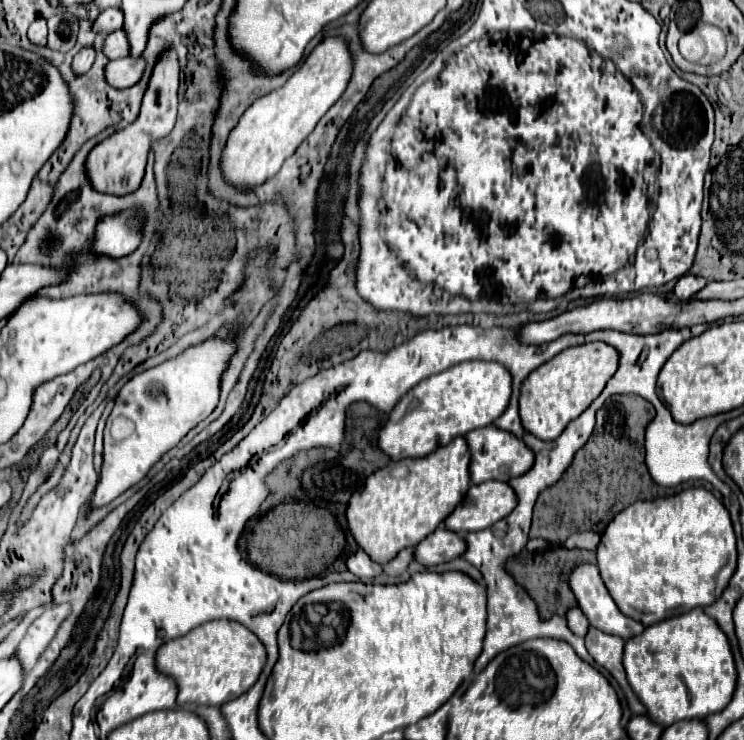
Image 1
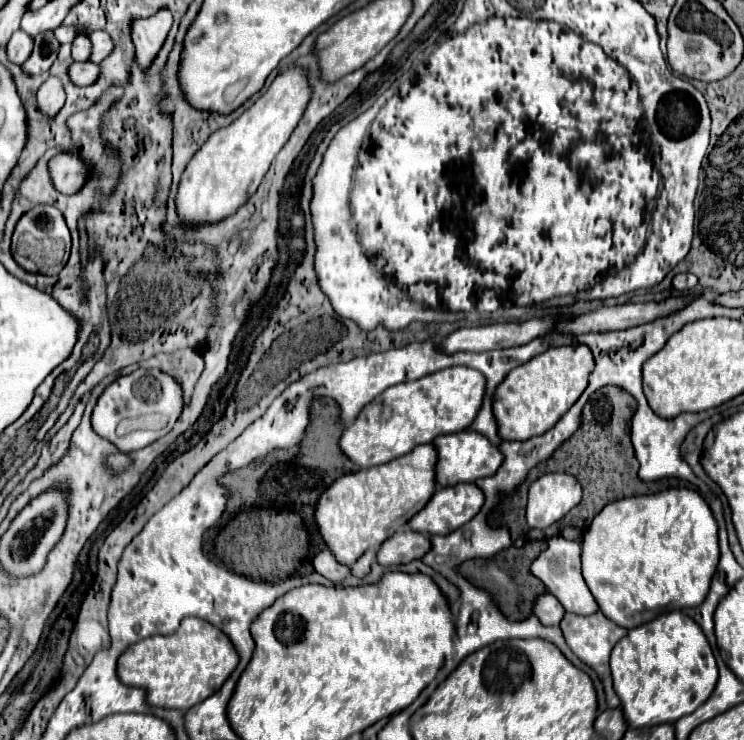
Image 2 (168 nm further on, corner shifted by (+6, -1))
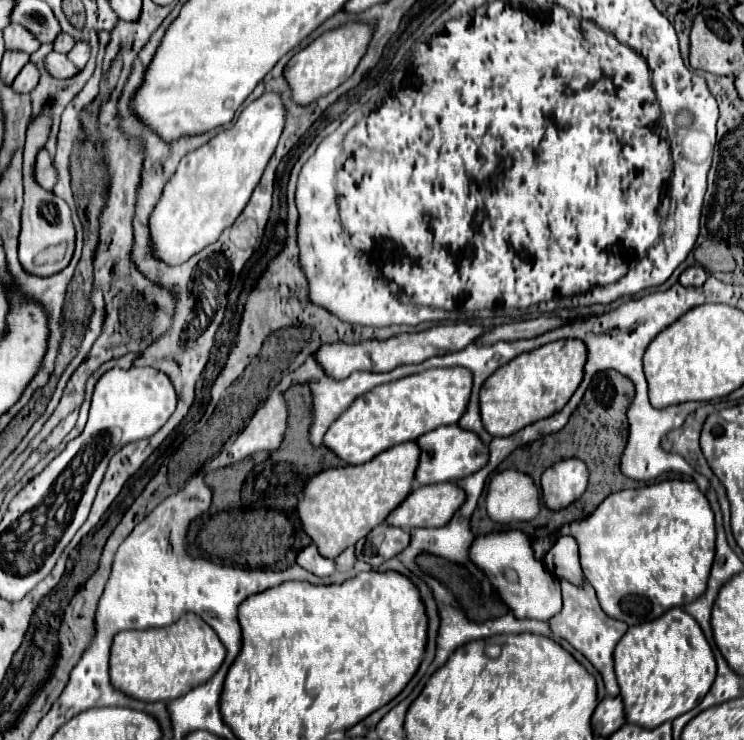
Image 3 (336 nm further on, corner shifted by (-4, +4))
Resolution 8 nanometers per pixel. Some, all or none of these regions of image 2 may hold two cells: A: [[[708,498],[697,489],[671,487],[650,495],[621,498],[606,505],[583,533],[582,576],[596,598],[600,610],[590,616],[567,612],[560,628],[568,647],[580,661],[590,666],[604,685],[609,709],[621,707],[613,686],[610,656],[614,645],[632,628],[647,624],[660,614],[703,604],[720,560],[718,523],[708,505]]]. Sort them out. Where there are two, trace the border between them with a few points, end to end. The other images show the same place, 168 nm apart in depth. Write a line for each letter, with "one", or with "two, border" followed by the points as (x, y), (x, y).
A: two, border (599, 611), (619, 625), (622, 625), (628, 631)

